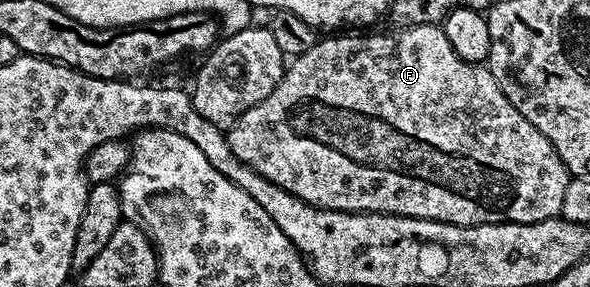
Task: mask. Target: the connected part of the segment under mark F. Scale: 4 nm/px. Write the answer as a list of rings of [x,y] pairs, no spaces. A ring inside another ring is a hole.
[[[417,25],[416,27],[408,27],[406,29],[395,29],[392,30],[392,32],[392,35],[335,33],[327,37],[331,39],[320,38],[313,45],[313,49],[294,56],[294,58],[286,64],[283,79],[277,85],[277,89],[273,89],[273,93],[269,93],[269,97],[265,97],[265,101],[253,105],[253,109],[246,111],[246,113],[240,117],[238,123],[226,132],[227,140],[235,156],[241,161],[245,161],[245,165],[249,165],[257,173],[261,173],[261,177],[273,181],[273,185],[281,185],[281,189],[285,189],[289,193],[301,197],[301,201],[305,201],[314,207],[324,207],[330,211],[354,211],[356,213],[374,213],[377,215],[408,215],[410,219],[432,219],[438,223],[452,223],[453,225],[461,225],[462,227],[476,227],[482,223],[532,223],[533,221],[545,221],[546,219],[556,218],[556,216],[562,212],[563,202],[565,201],[565,189],[569,189],[573,176],[571,172],[568,171],[567,166],[561,161],[557,149],[553,149],[553,145],[550,141],[533,125],[529,125],[529,121],[525,121],[525,117],[521,117],[521,113],[517,113],[517,109],[514,105],[507,100],[505,93],[501,93],[497,81],[491,76],[491,72],[487,70],[486,66],[470,63],[461,57],[457,57],[453,45],[449,41],[449,37],[445,37],[442,26]]]

